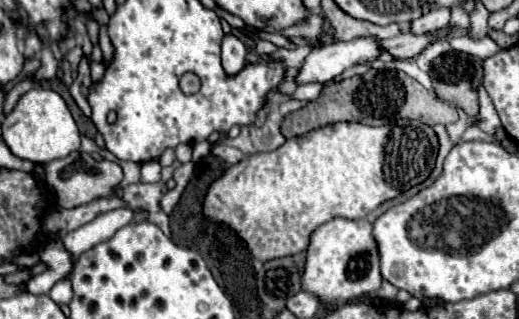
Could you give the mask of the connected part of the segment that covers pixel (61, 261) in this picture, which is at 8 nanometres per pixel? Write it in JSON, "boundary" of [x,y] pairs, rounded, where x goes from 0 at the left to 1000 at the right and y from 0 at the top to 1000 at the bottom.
{"boundary":[[[98,749],[91,755],[79,781],[75,781],[75,799],[79,799],[79,824],[91,837],[79,862],[64,868],[56,887],[52,887],[52,912],[56,918],[94,918],[94,906],[118,881],[118,875],[129,875],[145,837],[145,812],[141,799],[125,781],[121,755],[118,749]]]}

